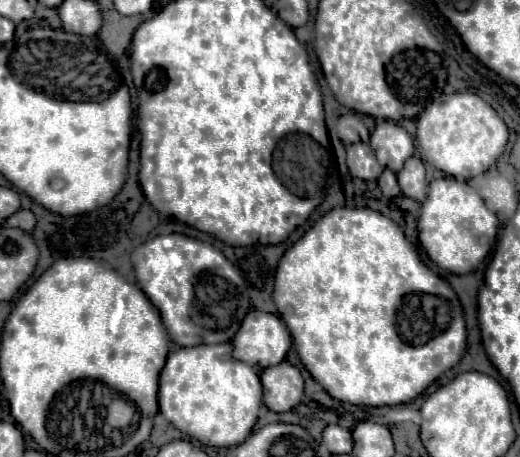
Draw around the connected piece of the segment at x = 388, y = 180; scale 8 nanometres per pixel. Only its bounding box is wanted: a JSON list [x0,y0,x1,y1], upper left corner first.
[378,168,400,198]

